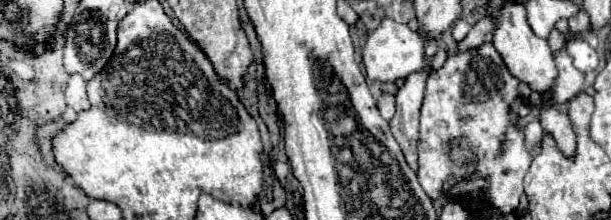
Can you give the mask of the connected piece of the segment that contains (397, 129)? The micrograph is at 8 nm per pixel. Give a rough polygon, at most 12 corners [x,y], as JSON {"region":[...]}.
{"region":[[430,58],[396,94],[392,134],[412,170],[418,168],[418,116]]}

